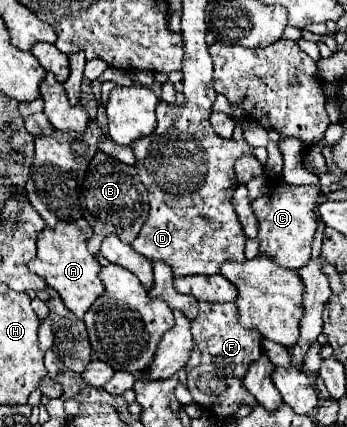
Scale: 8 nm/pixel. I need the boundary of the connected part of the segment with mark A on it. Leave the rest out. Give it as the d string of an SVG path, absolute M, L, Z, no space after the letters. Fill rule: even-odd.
M85 219L73 223L59 223L59 227L45 227L37 237L37 257L31 261L29 269L41 275L49 289L57 291L63 303L81 319L93 301L103 293L105 285L99 279L99 261L87 251L87 239L93 235L91 225Z

